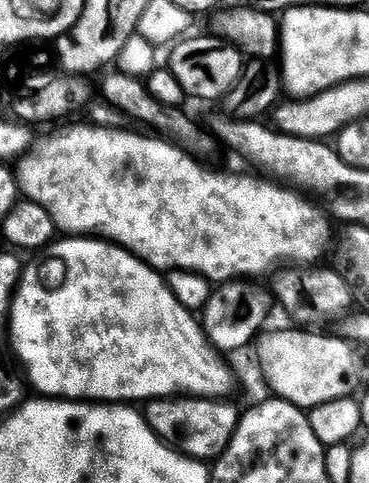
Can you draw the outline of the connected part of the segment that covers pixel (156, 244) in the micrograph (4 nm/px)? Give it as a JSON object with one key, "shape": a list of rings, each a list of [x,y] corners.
{"shape":[[[116,126],[87,127],[54,136],[19,161],[18,183],[23,195],[41,204],[61,233],[76,238],[95,234],[119,244],[152,268],[196,272],[217,285],[260,278],[256,276],[275,273],[281,266],[316,266],[332,248],[333,217],[275,179],[215,172],[164,140],[119,132]]]}

